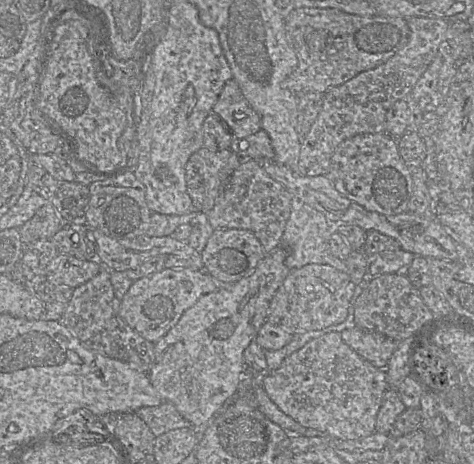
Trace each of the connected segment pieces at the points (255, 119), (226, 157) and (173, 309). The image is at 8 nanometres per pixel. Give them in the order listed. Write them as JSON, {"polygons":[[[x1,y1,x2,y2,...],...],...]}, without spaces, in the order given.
{"polygons":[[[234,78,225,83,212,113,223,121,234,138,245,138,262,129,259,114,249,105]],[[203,146,186,163,187,193,197,211,210,211,242,159,230,149,213,151]],[[164,268,160,272,132,282,120,300,119,314,124,322,144,339,155,343,162,338,204,294,227,288,233,283,221,282,204,270]]]}

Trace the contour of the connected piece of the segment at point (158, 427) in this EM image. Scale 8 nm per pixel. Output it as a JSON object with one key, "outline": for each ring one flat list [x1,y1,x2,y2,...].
{"outline":[[163,401,158,406,141,407,134,413,147,424,155,437,175,429,193,428,169,402]]}

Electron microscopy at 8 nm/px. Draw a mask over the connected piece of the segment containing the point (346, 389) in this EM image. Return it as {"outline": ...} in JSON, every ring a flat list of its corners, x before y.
{"outline":[[330,332,307,342,302,348,286,357,276,370,270,371,265,377,263,377,261,386,265,390,267,396,277,405,277,407,300,425,305,428,318,430,324,434,328,434,342,440,364,438,375,432,377,413,382,404,384,393,389,388,385,368,377,368,367,360,360,357,342,340,339,332]]}

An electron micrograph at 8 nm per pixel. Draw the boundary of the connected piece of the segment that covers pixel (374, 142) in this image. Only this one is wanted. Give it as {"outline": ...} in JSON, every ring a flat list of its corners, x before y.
{"outline":[[360,133,335,149,326,175,336,190,368,211,397,215,408,211,412,195,412,170,399,154,397,139,388,133]]}

